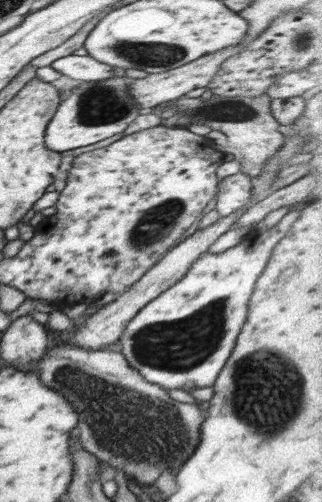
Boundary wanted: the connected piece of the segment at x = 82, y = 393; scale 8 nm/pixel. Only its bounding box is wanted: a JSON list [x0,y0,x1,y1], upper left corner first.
[34,343,205,486]

